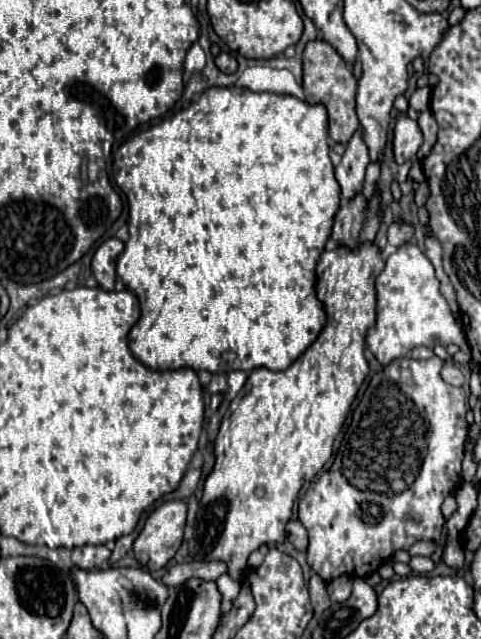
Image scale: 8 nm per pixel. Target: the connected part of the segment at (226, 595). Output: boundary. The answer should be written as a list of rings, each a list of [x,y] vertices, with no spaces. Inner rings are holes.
[[[220,575],[216,579],[216,585],[218,585],[218,591],[222,593],[222,615],[228,613],[228,609],[232,609],[232,601],[238,597],[238,591],[240,591],[240,583],[236,583],[234,579],[230,579],[230,575]]]

